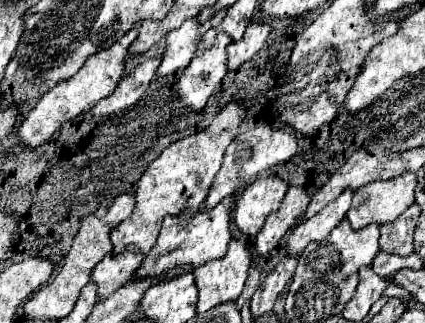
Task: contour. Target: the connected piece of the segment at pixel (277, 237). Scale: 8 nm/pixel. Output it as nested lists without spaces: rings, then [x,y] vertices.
[[[288,188],[278,212],[270,214],[266,218],[262,230],[258,232],[254,246],[252,246],[254,254],[264,258],[270,254],[270,250],[280,246],[280,242],[286,238],[286,234],[298,224],[298,220],[306,212],[308,204],[310,204],[310,198],[302,188]]]

